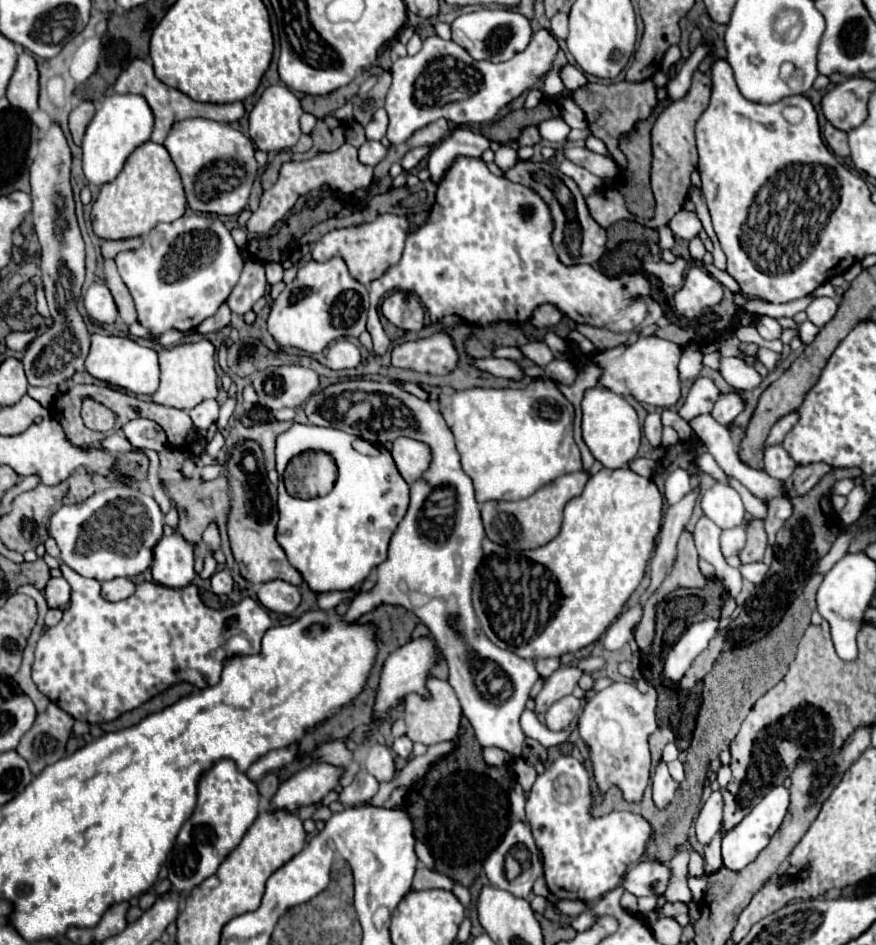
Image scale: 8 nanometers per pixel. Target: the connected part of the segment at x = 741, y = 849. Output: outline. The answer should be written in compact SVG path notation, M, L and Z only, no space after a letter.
M783 785L771 789L769 795L765 795L761 799L761 803L739 823L739 827L735 827L733 831L729 831L723 837L723 841L721 841L721 847L723 847L723 865L729 871L741 871L749 863L753 863L757 859L757 855L761 853L761 849L767 847L767 843L773 837L773 833L779 829L779 825L781 825L781 821L783 821L783 817L787 813L787 807L789 807L789 791Z

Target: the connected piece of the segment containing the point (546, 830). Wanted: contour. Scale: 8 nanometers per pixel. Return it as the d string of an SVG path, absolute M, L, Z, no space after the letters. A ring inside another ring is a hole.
M561 755L537 777L525 811L537 847L543 853L549 891L559 899L565 899L565 891L569 891L577 899L591 903L621 883L629 865L641 859L653 829L647 819L631 811L615 811L599 819L589 817L589 797L585 793L589 793L589 775L583 763L571 755ZM573 831L587 831L587 839L577 837Z

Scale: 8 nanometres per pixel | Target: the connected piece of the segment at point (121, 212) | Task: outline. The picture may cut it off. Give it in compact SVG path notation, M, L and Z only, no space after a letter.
M147 141L139 145L125 161L123 171L111 181L101 185L101 193L93 203L91 219L97 237L101 239L127 239L147 235L157 223L171 223L187 209L181 177L163 145Z

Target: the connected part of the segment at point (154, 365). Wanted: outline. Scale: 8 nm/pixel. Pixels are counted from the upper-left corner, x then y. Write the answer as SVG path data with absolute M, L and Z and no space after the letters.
M91 335L91 351L87 357L87 371L111 385L119 385L127 391L137 395L153 395L159 389L159 355L157 351L143 347L127 337L113 337L113 335Z

